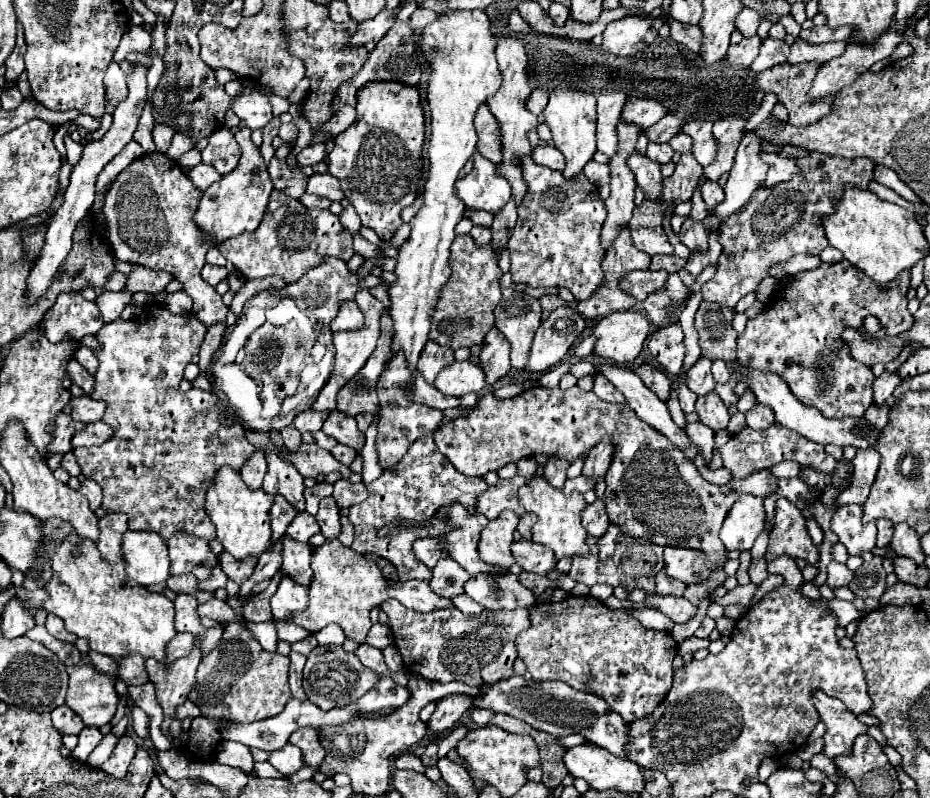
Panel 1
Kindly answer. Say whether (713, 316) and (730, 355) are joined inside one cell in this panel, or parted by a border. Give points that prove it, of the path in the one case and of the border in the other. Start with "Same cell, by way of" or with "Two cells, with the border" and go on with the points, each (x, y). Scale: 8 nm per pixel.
Same cell, by way of (728, 335)

